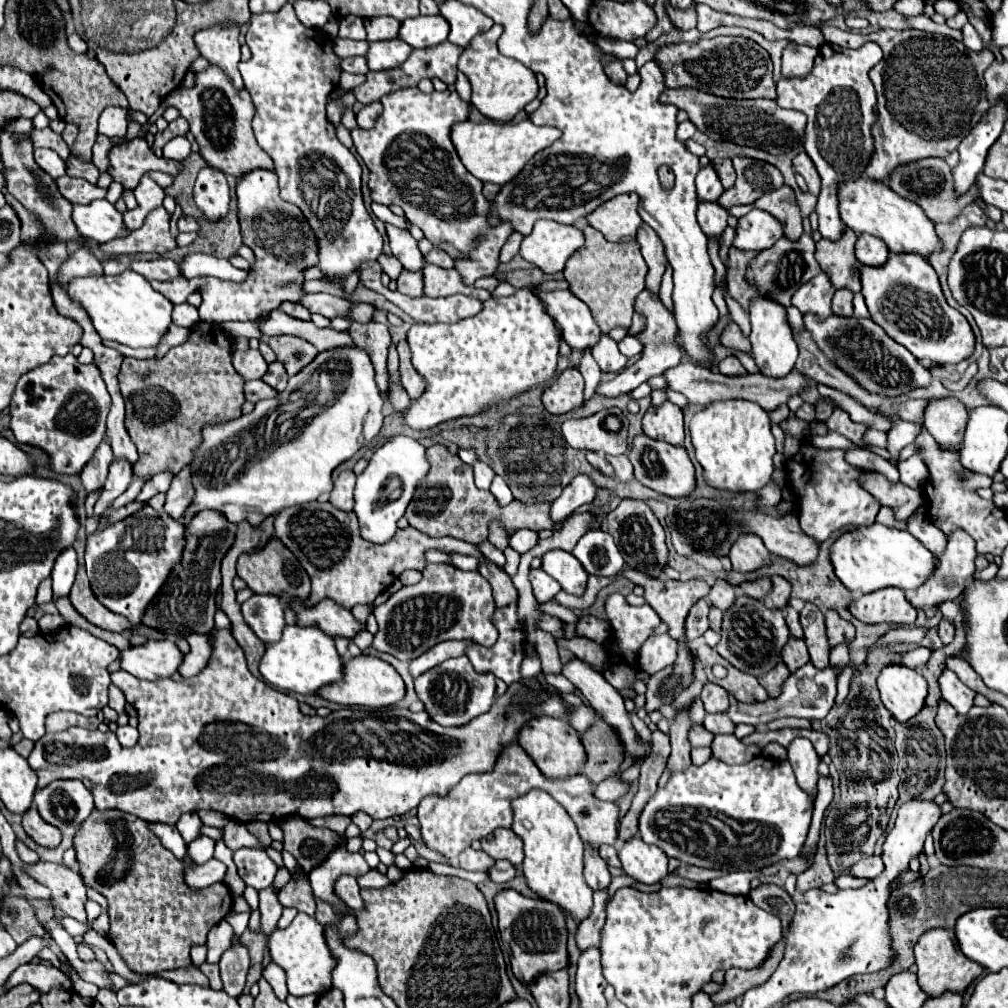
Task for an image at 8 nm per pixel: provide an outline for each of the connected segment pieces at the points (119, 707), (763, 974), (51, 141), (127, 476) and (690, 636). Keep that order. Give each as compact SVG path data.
M110 685L110 703L108 703L116 713L124 713L124 705L126 705L126 697L124 693L116 687L116 685Z
M780 939L770 949L768 957L764 959L764 965L758 965L756 969L728 969L726 979L724 979L724 989L720 993L714 993L712 1001L716 1005L734 1001L736 997L742 997L748 989L762 985L774 973L782 955L784 955L784 939Z
M34 129L34 133L32 133L32 141L34 141L34 147L48 147L48 149L54 149L64 161L70 157L70 149L68 149L68 145L66 145L66 141L60 137L60 135L56 135L52 129Z
M116 459L112 465L110 465L110 473L106 477L106 483L104 483L104 493L100 495L100 499L96 501L96 507L94 507L94 517L102 515L108 507L110 501L114 501L118 495L122 495L126 491L126 487L130 485L132 481L132 465L128 459Z
M700 599L696 605L692 605L684 629L686 629L686 639L694 641L696 637L700 637L706 629L708 629L708 601Z

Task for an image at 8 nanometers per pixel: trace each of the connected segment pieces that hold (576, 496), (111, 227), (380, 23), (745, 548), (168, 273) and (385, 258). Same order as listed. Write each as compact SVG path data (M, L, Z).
M580 473L576 479L572 479L572 485L566 485L562 489L562 495L552 503L552 511L550 511L552 519L564 521L580 505L592 503L594 497L596 497L594 481L590 477L584 477L584 473Z
M106 199L92 201L88 205L74 205L72 219L82 237L106 243L112 239L128 237L130 229L124 225L124 217Z
M368 17L364 19L368 41L384 41L384 39L394 39L398 37L400 31L400 21L394 17Z
M740 533L740 537L736 539L736 545L732 545L732 549L730 549L732 567L736 571L754 571L754 569L766 565L768 557L770 557L770 553L764 547L764 543L760 541L760 537L756 537L752 533Z
M156 259L156 261L134 261L132 269L146 277L148 281L170 281L180 277L180 265L172 259Z
M382 253L378 257L378 263L382 265L382 271L388 273L390 279L396 279L400 275L400 269L402 269L402 263L392 255L392 253Z

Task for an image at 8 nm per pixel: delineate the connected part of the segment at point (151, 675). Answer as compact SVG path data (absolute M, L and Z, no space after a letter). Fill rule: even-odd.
M170 639L146 641L140 647L130 647L120 653L122 669L138 679L156 681L160 677L172 677L178 673L184 653Z

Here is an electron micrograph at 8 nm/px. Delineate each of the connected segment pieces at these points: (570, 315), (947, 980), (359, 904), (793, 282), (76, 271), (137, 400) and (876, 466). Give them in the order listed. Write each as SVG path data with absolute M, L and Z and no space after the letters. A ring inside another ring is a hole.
M552 291L552 293L538 293L546 305L546 311L554 315L554 319L562 327L564 341L578 351L592 349L602 331L596 325L588 305L584 305L574 293L570 291Z
M932 929L920 937L914 947L916 967L918 967L918 983L928 997L938 997L944 993L964 993L966 987L984 971L978 963L970 961L956 945L956 937L948 929Z
M348 875L340 877L340 879L336 881L334 889L336 889L336 893L344 899L344 903L346 903L348 907L352 907L352 909L356 909L356 911L364 911L364 901L362 901L362 897L360 897L360 887L358 887L358 883L356 883L354 877L348 877Z
M804 233L800 237L800 241L788 241L788 237L782 237L770 249L760 251L758 257L750 263L746 277L748 277L748 281L756 283L756 287L760 289L762 295L766 295L766 297L778 301L780 305L788 307L796 289L802 283L816 277L820 271L822 271L820 263L814 257L814 239L812 239L812 235Z
M86 247L78 249L78 251L68 259L68 263L62 267L60 277L62 277L62 283L64 283L64 279L72 281L72 277L84 277L84 275L86 275L86 277L100 277L100 275L104 275L100 261L98 261L98 259L94 257L94 253L92 253L90 249L86 249Z
M198 323L192 327L190 339L178 347L172 347L160 361L154 361L154 359L142 361L142 359L130 359L130 357L122 361L118 381L126 401L126 431L132 443L138 447L138 455L140 455L140 459L134 463L136 479L148 481L162 471L170 471L176 475L184 465L188 465L194 459L196 449L200 447L200 441L202 441L202 429L206 425L234 421L242 415L242 403L246 401L244 377L236 373L230 357L232 357L230 337L224 335L218 325ZM140 373L150 373L150 375L142 379Z
M849 448L846 450L846 461L861 469L883 473L891 482L899 482L898 469L889 461L871 452L869 449Z

